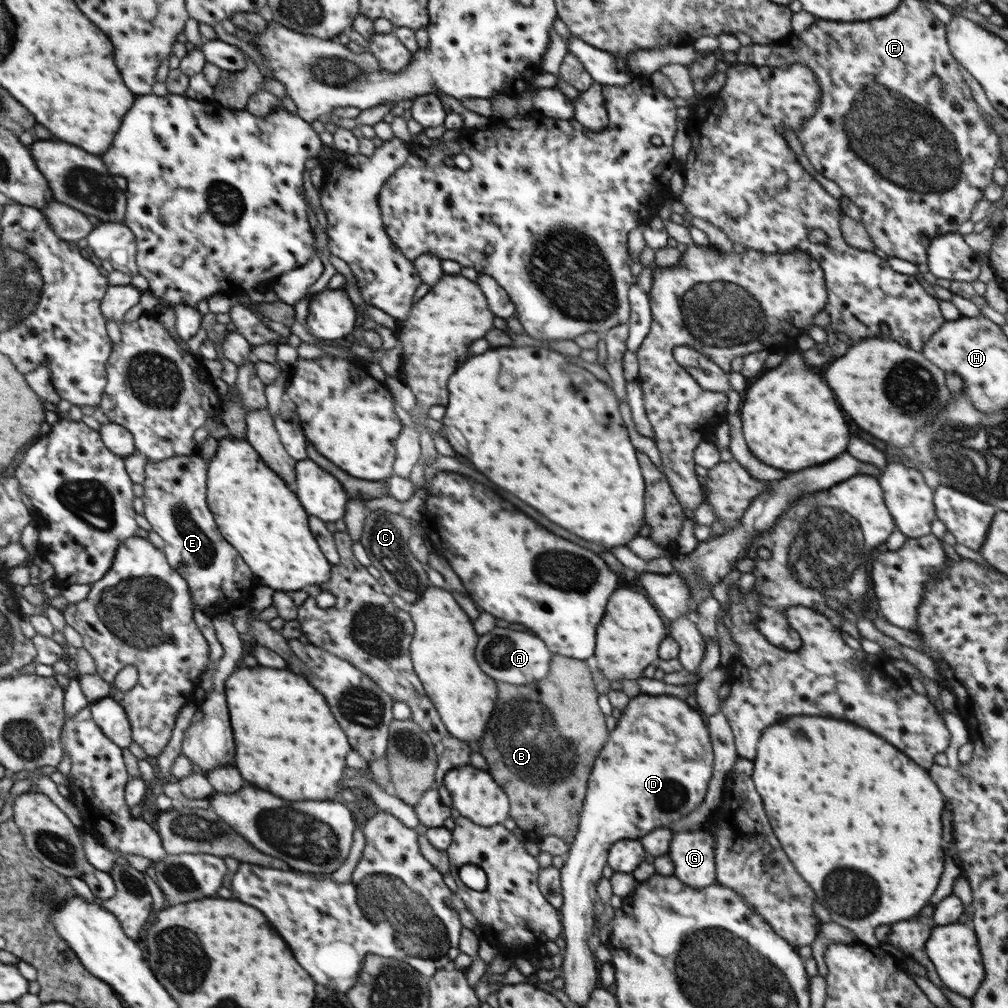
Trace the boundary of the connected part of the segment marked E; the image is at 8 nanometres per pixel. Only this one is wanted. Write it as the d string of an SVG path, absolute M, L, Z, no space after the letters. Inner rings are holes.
M200 455L177 456L168 458L165 461L148 460L145 464L145 480L142 486L144 487L144 496L141 498L144 504L144 516L146 520L150 522L154 532L157 532L164 539L164 550L168 564L189 583L189 589L192 591L194 597L195 609L198 606L207 616L212 618L214 614L219 614L219 617L223 617L227 616L232 609L242 608L246 603L251 603L250 594L260 582L258 582L256 576L250 572L250 568L246 568L246 564L244 564L244 560L240 558L238 550L236 550L232 544L228 544L228 542L222 538L222 534L218 532L220 528L216 528L217 521L214 520L214 514L209 504L206 504L206 462L200 460Z

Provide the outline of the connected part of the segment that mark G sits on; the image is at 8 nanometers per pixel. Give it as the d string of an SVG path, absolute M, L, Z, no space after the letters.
M704 825L674 832L668 855L674 863L674 876L695 889L716 882L715 836Z

